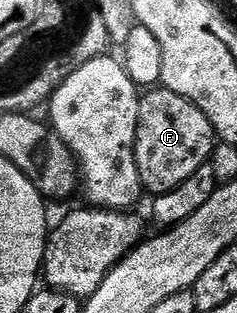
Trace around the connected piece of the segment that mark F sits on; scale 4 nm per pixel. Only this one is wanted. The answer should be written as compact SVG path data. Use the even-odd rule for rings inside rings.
M163 86L153 87L141 95L136 131L136 165L145 193L152 192L153 197L158 197L182 186L194 170L211 161L217 143L218 137L206 114L202 114L202 110L186 98Z

